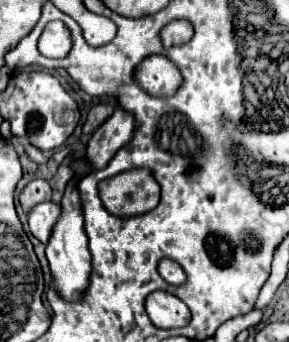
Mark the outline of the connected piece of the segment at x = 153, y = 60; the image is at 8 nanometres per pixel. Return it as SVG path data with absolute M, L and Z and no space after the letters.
M162 53L148 55L136 67L134 79L152 97L172 97L182 85L180 69Z

